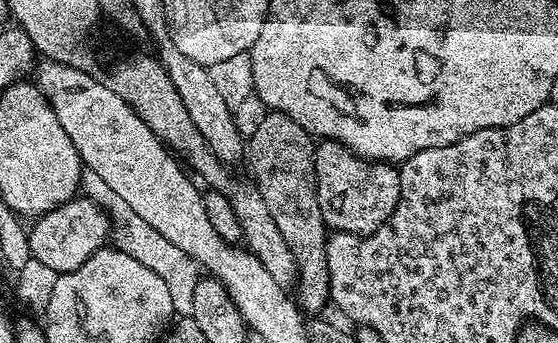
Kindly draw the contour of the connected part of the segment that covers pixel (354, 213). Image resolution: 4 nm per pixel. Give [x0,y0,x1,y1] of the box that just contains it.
[314,139,400,236]

